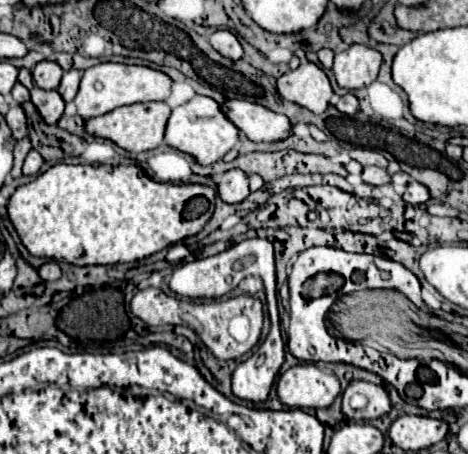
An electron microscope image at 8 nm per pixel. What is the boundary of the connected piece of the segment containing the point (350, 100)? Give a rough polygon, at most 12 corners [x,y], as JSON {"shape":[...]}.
{"shape":[[352,93],[340,97],[336,109],[346,115],[358,111],[358,99]]}

